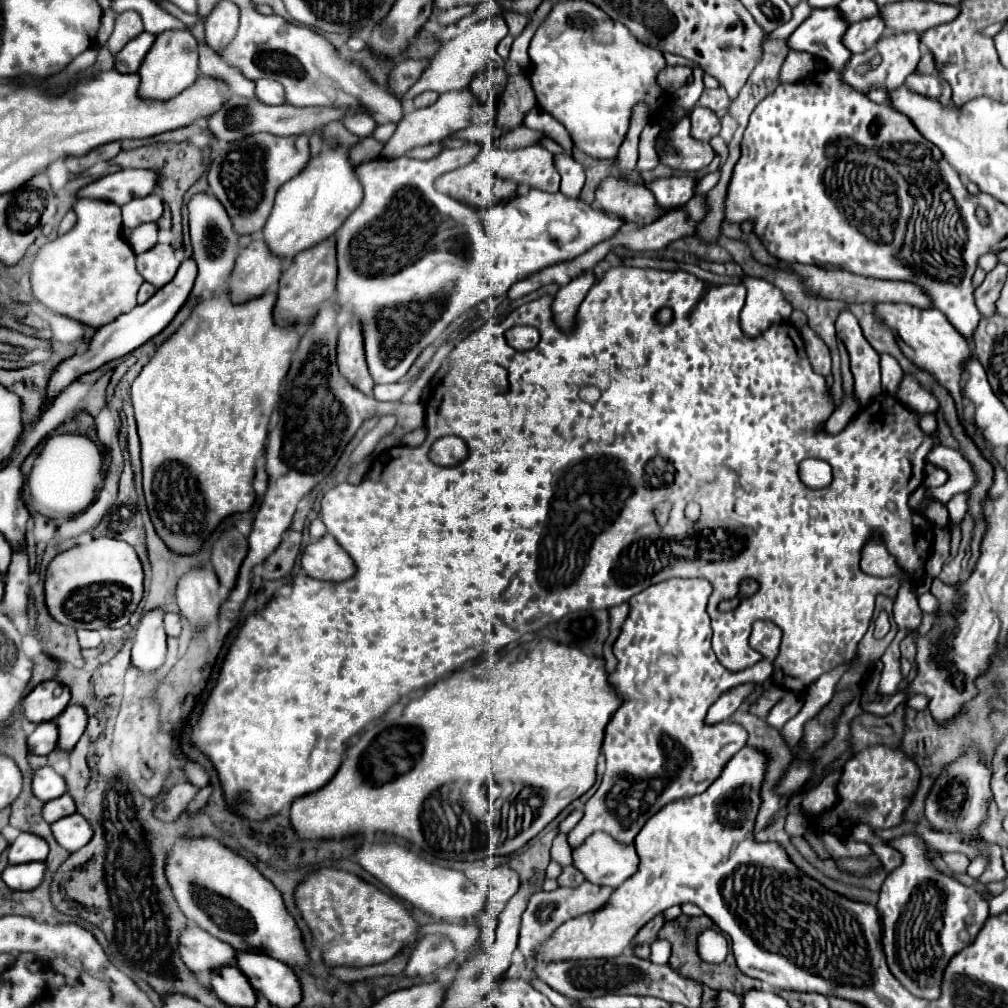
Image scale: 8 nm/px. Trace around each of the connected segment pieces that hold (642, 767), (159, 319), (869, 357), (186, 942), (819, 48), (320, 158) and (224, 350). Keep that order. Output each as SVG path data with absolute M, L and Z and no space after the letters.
M672 578L642 590L630 598L630 612L622 626L618 640L614 642L614 656L618 658L616 672L608 676L608 682L622 696L622 706L612 714L606 736L602 744L602 754L606 756L606 772L594 796L584 806L584 818L568 834L572 848L580 846L584 838L592 832L608 832L618 842L630 844L640 828L650 816L654 816L662 806L672 800L690 798L702 794L722 772L728 760L746 746L748 732L744 726L734 722L706 724L708 708L718 700L724 690L744 683L763 684L773 672L772 662L779 652L782 631L770 621L757 621L753 624L749 644L764 658L742 672L726 670L710 644L712 626L706 612L708 598L712 594L712 584L704 578Z
M190 258L190 260L184 260L182 266L180 266L180 270L178 270L178 274L176 274L176 278L174 278L172 282L168 282L166 286L158 288L156 294L154 294L146 304L136 306L134 310L130 310L130 312L124 314L122 318L116 318L114 322L102 326L102 328L94 334L94 338L92 338L92 342L90 342L90 346L88 346L88 350L86 350L84 354L74 354L72 358L64 360L64 362L56 368L56 374L50 378L50 384L48 384L48 398L50 398L50 400L56 398L56 396L58 396L68 384L72 384L78 376L82 376L82 374L86 374L86 372L92 372L92 370L100 368L102 364L106 364L106 362L110 362L110 360L116 360L116 358L120 358L120 356L130 354L132 350L136 350L138 346L142 346L144 342L148 342L150 338L154 338L160 330L164 330L164 328L170 324L170 320L176 316L176 312L182 308L182 304L186 302L188 294L192 292L194 278L196 278L196 264L194 264L194 260L192 260L192 258Z
M842 312L838 316L838 320L836 320L836 334L844 342L844 346L848 350L848 356L850 356L850 370L852 370L852 376L854 376L854 398L864 408L864 406L868 406L870 400L876 398L876 394L878 396L882 394L882 388L880 388L880 356L868 344L868 340L864 338L858 320L850 312Z
M192 924L180 936L180 956L192 972L214 972L224 966L236 966L238 950Z
M836 8L812 10L812 14L790 34L788 48L824 58L828 66L838 72L850 58L850 52L840 42L846 26L848 24L840 18Z
M322 148L308 166L280 186L274 202L274 210L262 230L266 244L286 262L290 262L298 252L316 246L324 238L332 236L362 202L362 184L358 180L356 168L344 148Z
M230 292L224 294L214 294L212 298L200 300L194 308L190 318L182 322L182 326L158 346L156 354L152 360L142 368L138 378L132 382L132 406L138 422L138 434L142 442L142 474L144 474L144 494L148 502L148 510L152 516L152 522L156 526L156 532L168 546L174 546L172 550L176 552L196 552L202 544L204 538L220 524L222 518L234 514L234 512L246 512L254 504L254 490L252 490L252 478L254 478L254 468L256 468L256 458L264 450L266 436L268 436L268 422L270 414L274 410L274 404L278 402L280 396L280 384L290 368L290 358L292 352L296 350L302 334L296 328L296 324L290 326L276 326L274 322L274 304L276 304L276 294L262 294L258 298L248 300L246 304L234 304L230 298Z

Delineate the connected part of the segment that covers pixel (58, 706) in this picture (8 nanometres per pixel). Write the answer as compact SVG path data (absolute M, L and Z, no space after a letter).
M48 680L38 684L24 700L22 700L22 712L24 718L40 724L40 722L50 722L58 714L64 712L64 708L70 702L70 692L64 684Z

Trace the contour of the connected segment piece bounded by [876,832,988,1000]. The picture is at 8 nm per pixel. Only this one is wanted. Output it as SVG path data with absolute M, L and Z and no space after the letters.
M916 832L888 840L888 846L904 854L902 864L884 880L876 904L882 920L882 946L888 968L914 996L936 1000L940 996L940 978L948 958L976 938L980 926L988 918L988 900L974 888L946 874L930 856L932 852L940 852L932 850Z

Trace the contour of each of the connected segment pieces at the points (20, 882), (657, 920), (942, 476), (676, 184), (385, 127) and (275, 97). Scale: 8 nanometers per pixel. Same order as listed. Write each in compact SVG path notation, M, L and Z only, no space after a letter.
M28 862L28 864L18 864L18 866L8 866L4 870L4 882L12 890L34 890L40 886L44 878L46 862Z
M660 912L660 914L656 914L648 924L644 924L642 928L640 928L640 932L636 934L636 942L654 942L654 938L656 938L656 934L658 934L658 930L664 926L664 922L666 922L666 918L664 918L664 914Z
M926 464L926 468L924 468L924 482L922 482L926 490L938 488L938 486L942 486L946 480L948 480L948 474L946 474L944 470L940 470L940 468L932 466L932 464Z
M660 178L654 182L646 184L649 190L652 190L656 204L662 210L672 210L680 206L680 178Z
M388 122L388 124L378 124L372 136L374 136L378 142L386 144L386 142L390 140L390 136L394 134L394 130L396 130L396 124L394 124L394 122Z
M264 78L256 82L256 98L264 104L284 104L286 102L286 94L284 94L284 86L280 86L280 82Z

